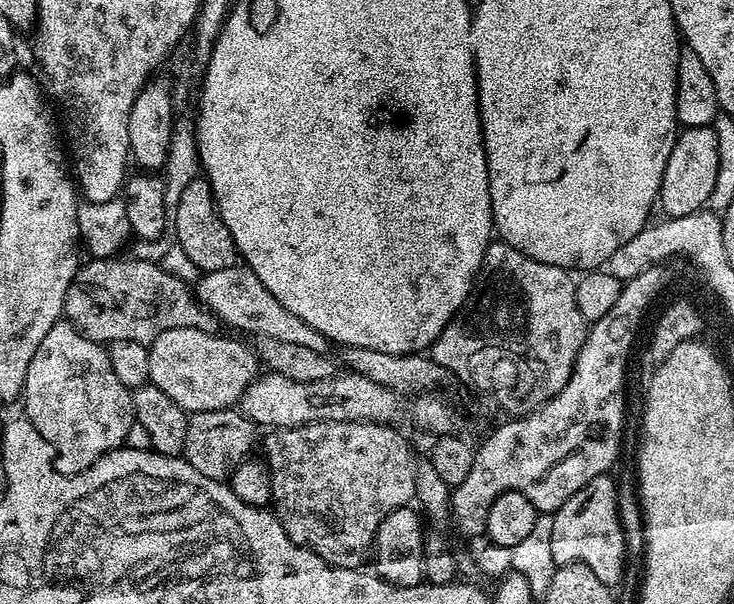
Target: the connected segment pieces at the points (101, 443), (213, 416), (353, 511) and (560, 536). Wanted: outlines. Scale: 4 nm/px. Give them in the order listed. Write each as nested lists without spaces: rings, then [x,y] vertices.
[[[57,322],[50,330],[50,334],[46,334],[46,338],[42,338],[42,346],[38,346],[38,350],[34,350],[34,358],[30,358],[28,369],[26,370],[26,378],[24,379],[23,400],[23,415],[35,426],[38,434],[42,434],[42,438],[46,438],[49,449],[54,453],[56,469],[67,476],[73,476],[82,470],[86,470],[98,457],[105,456],[107,452],[112,452],[114,449],[121,447],[127,441],[128,431],[134,422],[132,392],[124,385],[122,378],[118,378],[118,374],[114,374],[114,366],[108,357],[107,347],[83,336],[71,322]]]
[[[210,410],[209,412],[194,412],[188,417],[188,429],[183,459],[187,460],[198,474],[202,474],[211,480],[227,481],[232,472],[242,463],[249,459],[252,443],[256,440],[257,425],[238,410]]]
[[[323,420],[297,428],[272,430],[265,436],[268,437],[264,440],[263,455],[272,473],[276,517],[290,539],[336,568],[360,568],[363,560],[367,556],[369,559],[373,551],[376,532],[386,514],[395,508],[411,505],[417,495],[412,452],[403,434],[391,424],[371,424],[365,420]]]
[[[611,475],[596,476],[578,494],[566,498],[566,502],[554,513],[554,538],[550,546],[554,550],[554,562],[561,564],[585,564],[604,584],[616,586],[624,576],[624,528],[620,525],[620,496]]]

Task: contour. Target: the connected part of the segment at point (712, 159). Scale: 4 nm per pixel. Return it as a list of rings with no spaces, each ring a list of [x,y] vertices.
[[[690,127],[681,129],[674,149],[666,164],[666,171],[660,183],[659,207],[668,218],[690,215],[700,210],[708,201],[718,174],[718,138],[715,127]]]

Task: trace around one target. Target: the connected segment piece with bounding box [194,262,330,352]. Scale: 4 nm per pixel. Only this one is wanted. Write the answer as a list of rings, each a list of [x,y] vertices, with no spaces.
[[[238,262],[226,270],[214,270],[203,273],[201,280],[194,284],[197,300],[216,317],[221,325],[229,324],[240,332],[253,332],[253,337],[278,338],[278,342],[294,342],[297,346],[307,346],[310,350],[328,352],[330,341],[314,326],[306,326],[298,314],[290,314],[262,282],[258,282],[258,274],[243,263]]]

